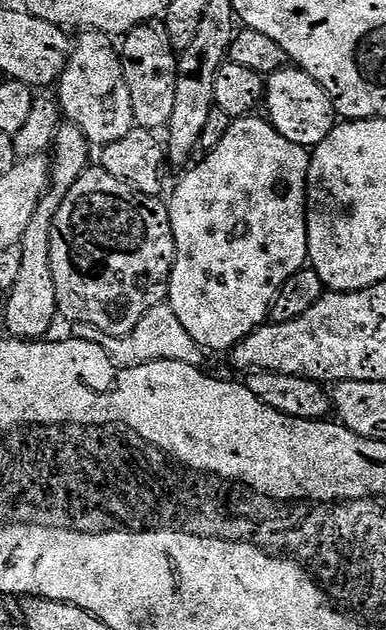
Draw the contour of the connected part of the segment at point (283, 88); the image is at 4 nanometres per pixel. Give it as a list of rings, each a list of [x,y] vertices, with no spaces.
[[[298,67],[279,69],[266,78],[265,110],[271,126],[289,143],[300,145],[302,149],[314,150],[331,137],[337,126],[335,102],[310,75]]]

